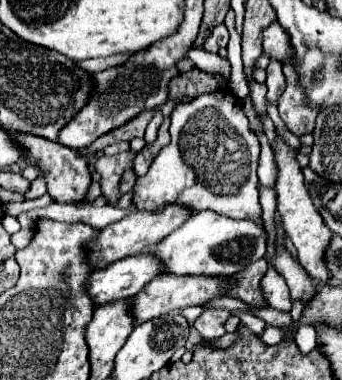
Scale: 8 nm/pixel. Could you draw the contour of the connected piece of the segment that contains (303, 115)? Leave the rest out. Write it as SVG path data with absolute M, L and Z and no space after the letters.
M283 63L283 73L287 79L287 89L279 97L279 117L283 119L283 123L287 125L287 129L291 133L295 133L295 135L311 133L319 111L305 107L305 97L297 83L295 69L291 63Z

